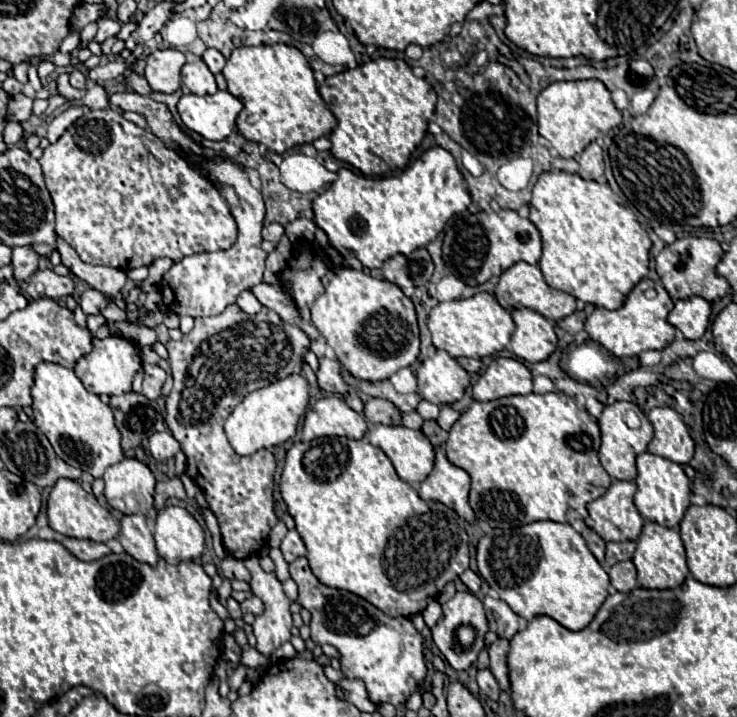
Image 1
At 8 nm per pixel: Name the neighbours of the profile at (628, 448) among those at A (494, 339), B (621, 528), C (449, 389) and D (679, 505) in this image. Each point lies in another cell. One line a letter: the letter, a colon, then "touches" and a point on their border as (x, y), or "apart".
A: apart
B: touches (623, 480)
C: apart
D: touches (636, 464)

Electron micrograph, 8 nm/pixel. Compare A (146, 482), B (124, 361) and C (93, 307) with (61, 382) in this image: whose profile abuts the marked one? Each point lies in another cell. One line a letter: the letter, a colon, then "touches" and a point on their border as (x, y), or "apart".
A: touches (113, 464)
B: touches (83, 384)
C: apart

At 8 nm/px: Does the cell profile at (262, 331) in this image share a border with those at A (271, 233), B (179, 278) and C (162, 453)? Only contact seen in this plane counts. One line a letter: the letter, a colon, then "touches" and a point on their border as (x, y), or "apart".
A: apart
B: touches (215, 315)
C: touches (175, 438)

